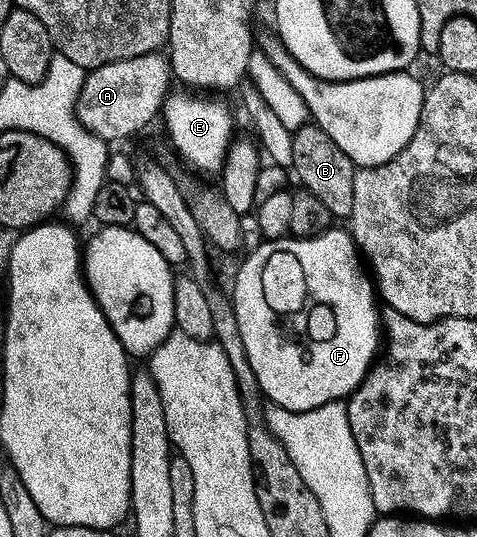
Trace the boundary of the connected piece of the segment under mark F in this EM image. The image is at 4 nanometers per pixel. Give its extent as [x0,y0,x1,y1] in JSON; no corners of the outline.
[231,227,383,411]

